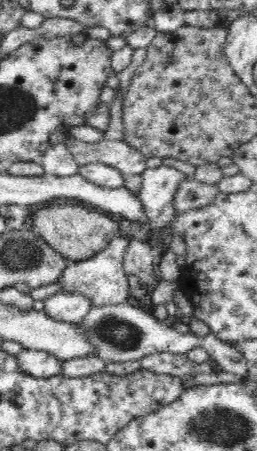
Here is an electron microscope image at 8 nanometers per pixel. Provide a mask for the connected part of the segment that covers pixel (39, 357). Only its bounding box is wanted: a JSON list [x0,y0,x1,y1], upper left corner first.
[16,349,63,379]

